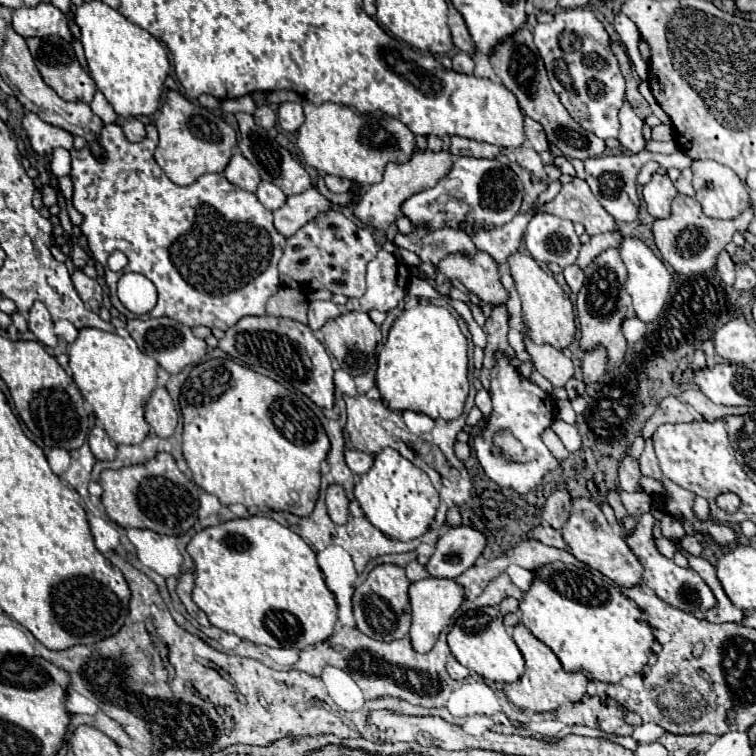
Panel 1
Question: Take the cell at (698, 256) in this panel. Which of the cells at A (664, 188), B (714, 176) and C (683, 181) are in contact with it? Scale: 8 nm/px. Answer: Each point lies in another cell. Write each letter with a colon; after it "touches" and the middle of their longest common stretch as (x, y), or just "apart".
A: touches (669, 211)
B: touches (708, 215)
C: touches (685, 194)

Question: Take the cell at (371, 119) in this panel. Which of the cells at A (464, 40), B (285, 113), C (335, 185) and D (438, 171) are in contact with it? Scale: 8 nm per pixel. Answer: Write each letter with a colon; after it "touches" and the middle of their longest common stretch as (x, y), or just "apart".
A: apart
B: touches (303, 117)
C: touches (338, 176)
D: touches (387, 163)

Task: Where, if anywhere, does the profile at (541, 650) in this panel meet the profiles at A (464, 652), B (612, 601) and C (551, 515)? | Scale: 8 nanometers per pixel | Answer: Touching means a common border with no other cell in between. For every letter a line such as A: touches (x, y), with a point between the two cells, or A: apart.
A: touches (520, 653)
B: touches (553, 652)
C: apart

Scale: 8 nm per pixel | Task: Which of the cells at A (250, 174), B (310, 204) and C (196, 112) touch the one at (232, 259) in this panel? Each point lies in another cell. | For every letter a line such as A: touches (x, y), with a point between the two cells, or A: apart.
A: touches (236, 185)
B: touches (275, 227)
C: touches (164, 171)

